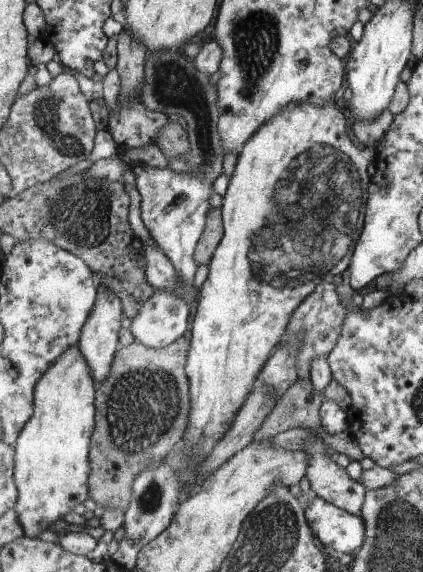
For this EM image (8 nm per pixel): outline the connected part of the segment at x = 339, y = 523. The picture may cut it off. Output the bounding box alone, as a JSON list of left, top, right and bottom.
[306,495,368,553]

